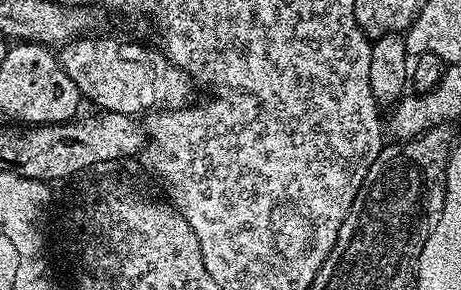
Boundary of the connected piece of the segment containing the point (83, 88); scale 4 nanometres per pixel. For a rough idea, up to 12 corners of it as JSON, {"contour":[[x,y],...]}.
{"contour":[[76,39],[58,63],[86,102],[132,117],[192,102],[160,50]]}

